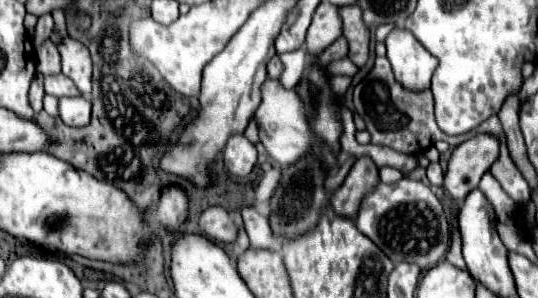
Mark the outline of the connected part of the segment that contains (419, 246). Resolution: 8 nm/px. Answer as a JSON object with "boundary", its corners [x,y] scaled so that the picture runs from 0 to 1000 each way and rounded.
{"boundary":[[[745,597],[734,617],[704,611],[693,644],[671,671],[660,758],[690,805],[730,886],[760,879],[783,906],[812,886],[835,832],[835,745],[816,664],[797,624],[768,597]]]}

